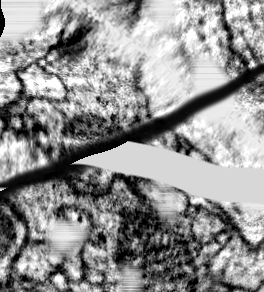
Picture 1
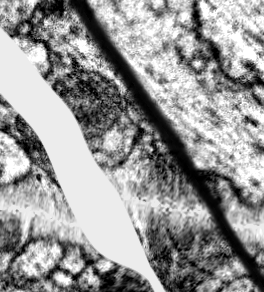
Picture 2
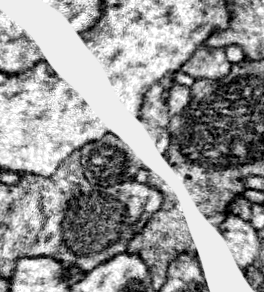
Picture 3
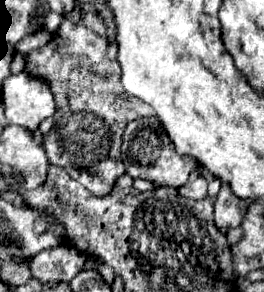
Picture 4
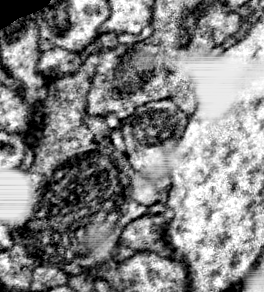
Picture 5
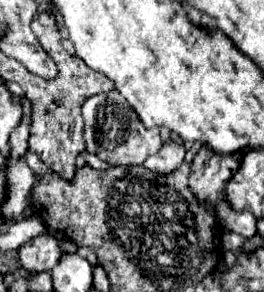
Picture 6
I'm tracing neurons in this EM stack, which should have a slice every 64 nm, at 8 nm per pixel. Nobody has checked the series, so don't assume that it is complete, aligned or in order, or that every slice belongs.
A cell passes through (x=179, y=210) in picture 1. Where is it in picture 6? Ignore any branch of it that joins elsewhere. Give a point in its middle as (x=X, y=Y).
(x=173, y=155)

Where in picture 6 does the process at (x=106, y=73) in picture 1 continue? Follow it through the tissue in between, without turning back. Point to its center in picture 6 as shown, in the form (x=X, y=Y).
(x=56, y=134)

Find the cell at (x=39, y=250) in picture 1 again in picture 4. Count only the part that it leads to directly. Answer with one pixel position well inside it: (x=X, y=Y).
(x=58, y=264)

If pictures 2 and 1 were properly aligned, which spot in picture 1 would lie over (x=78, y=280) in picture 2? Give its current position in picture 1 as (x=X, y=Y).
(x=81, y=290)

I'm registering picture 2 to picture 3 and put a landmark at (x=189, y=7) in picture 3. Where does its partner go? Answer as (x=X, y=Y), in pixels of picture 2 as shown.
(x=260, y=156)

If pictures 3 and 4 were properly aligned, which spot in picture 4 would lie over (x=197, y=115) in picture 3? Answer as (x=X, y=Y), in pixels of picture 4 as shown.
(x=178, y=213)

